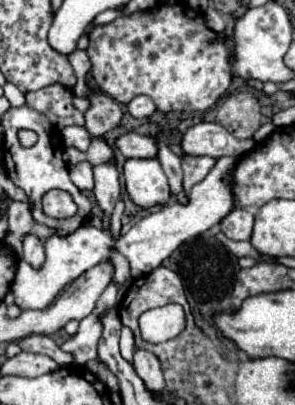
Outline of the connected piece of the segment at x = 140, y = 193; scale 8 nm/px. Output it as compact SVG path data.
M126 159L124 171L126 191L138 207L152 207L172 199L168 179L158 159Z

